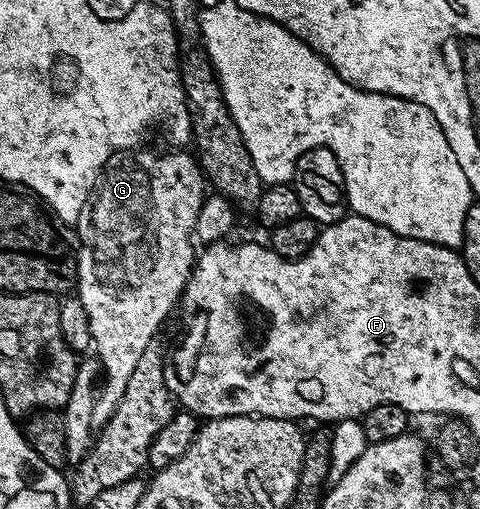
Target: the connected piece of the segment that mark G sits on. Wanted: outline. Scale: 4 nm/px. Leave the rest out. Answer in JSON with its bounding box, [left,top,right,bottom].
[75,149,207,429]

